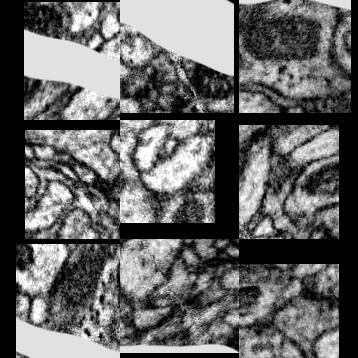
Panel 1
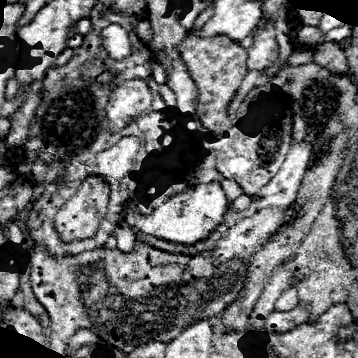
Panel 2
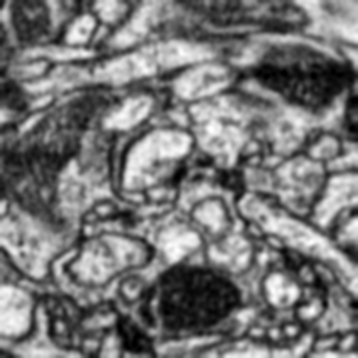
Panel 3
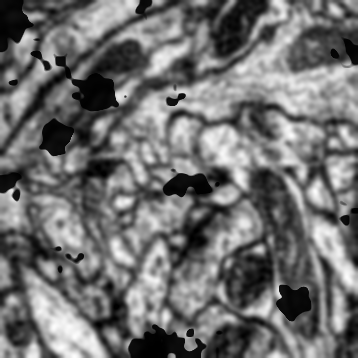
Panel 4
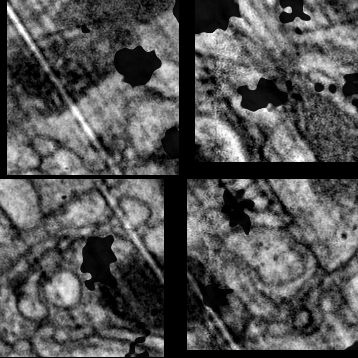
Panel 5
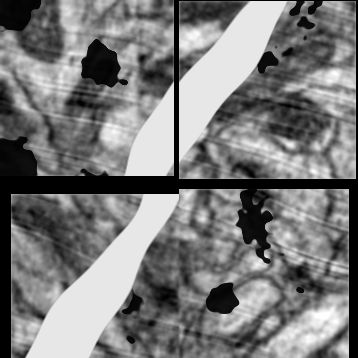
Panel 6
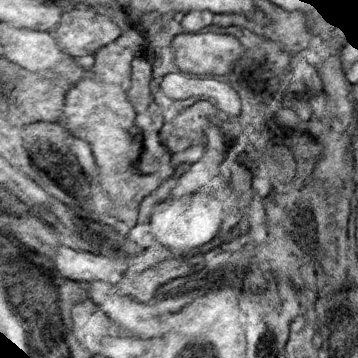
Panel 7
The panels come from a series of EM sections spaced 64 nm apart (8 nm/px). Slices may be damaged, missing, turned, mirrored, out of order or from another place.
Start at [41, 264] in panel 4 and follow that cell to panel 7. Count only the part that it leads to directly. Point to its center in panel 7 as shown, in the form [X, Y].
[192, 20]

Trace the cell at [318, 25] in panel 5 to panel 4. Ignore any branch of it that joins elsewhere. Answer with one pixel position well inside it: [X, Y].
[348, 136]

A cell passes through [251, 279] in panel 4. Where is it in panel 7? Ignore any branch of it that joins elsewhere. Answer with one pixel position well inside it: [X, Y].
[60, 163]

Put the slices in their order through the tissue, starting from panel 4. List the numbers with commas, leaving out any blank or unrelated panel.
4, 6, 7, 1, 2, 3, 5

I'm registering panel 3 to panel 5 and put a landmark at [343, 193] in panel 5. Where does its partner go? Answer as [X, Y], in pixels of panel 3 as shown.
[22, 202]

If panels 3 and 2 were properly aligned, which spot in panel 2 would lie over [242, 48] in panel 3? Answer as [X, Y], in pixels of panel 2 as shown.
[323, 170]

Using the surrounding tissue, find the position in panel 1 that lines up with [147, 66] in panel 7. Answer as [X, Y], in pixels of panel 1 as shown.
[89, 183]

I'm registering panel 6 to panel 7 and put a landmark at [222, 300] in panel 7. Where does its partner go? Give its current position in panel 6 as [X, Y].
[59, 97]

